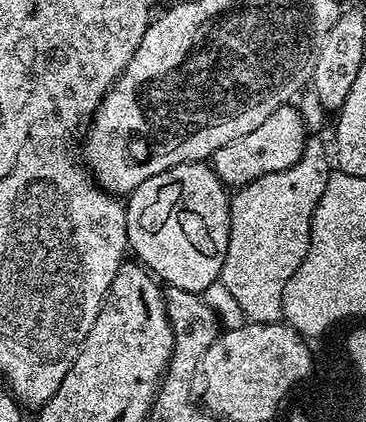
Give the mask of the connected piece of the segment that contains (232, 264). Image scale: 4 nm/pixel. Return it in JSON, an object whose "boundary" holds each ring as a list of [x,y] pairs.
{"boundary":[[[309,139],[297,164],[259,176],[231,193],[230,238],[219,283],[224,284],[251,323],[274,324],[283,317],[282,290],[286,290],[294,270],[302,266],[302,258],[306,258],[312,215],[329,175],[329,149],[324,149],[322,141]]]}

